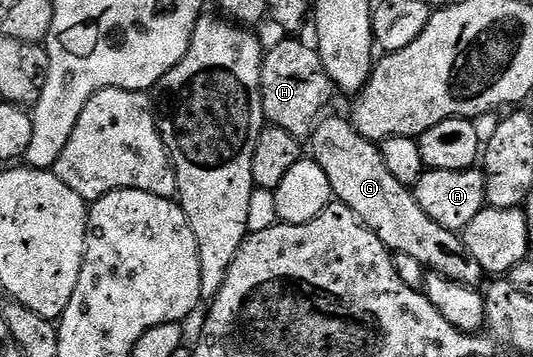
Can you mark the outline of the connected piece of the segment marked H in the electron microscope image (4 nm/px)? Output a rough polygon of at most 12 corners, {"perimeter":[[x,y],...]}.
{"perimeter":[[315,45],[264,56],[262,108],[308,140],[334,95]]}

